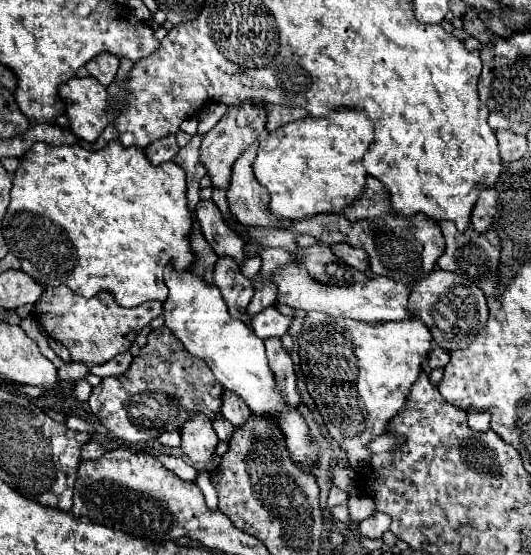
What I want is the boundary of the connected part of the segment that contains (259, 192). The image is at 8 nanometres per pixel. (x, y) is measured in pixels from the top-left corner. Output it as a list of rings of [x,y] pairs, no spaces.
[[[258,139],[246,147],[246,151],[236,159],[232,167],[232,179],[230,187],[226,191],[230,211],[242,225],[252,225],[252,227],[278,227],[285,229],[292,221],[278,220],[268,211],[268,193],[254,181],[254,153],[258,151]]]

